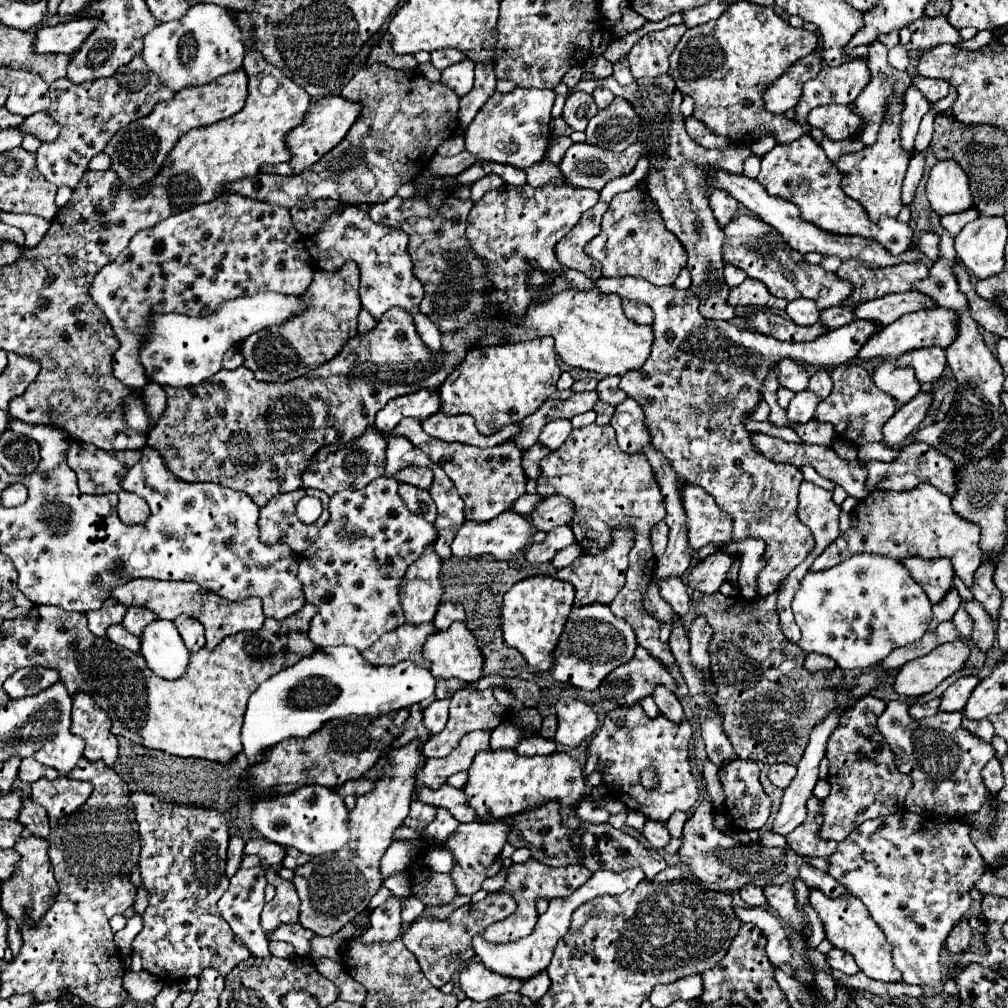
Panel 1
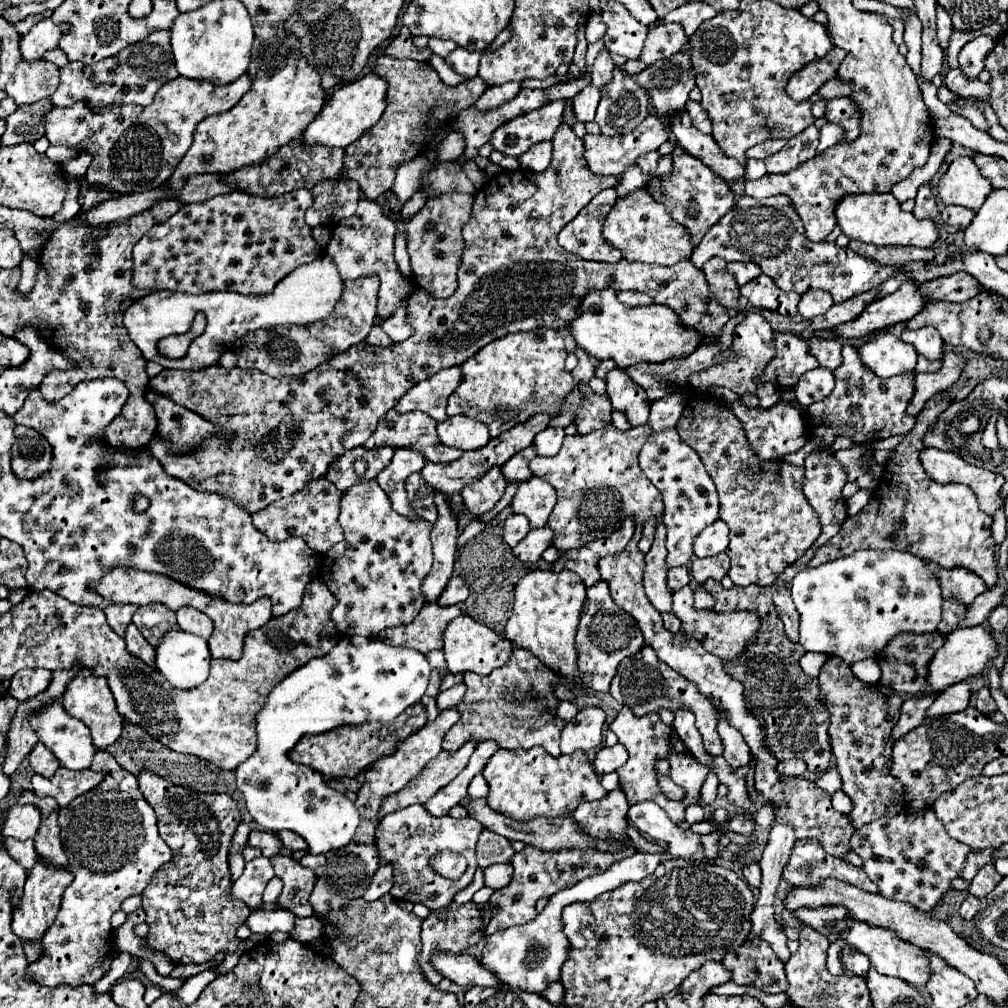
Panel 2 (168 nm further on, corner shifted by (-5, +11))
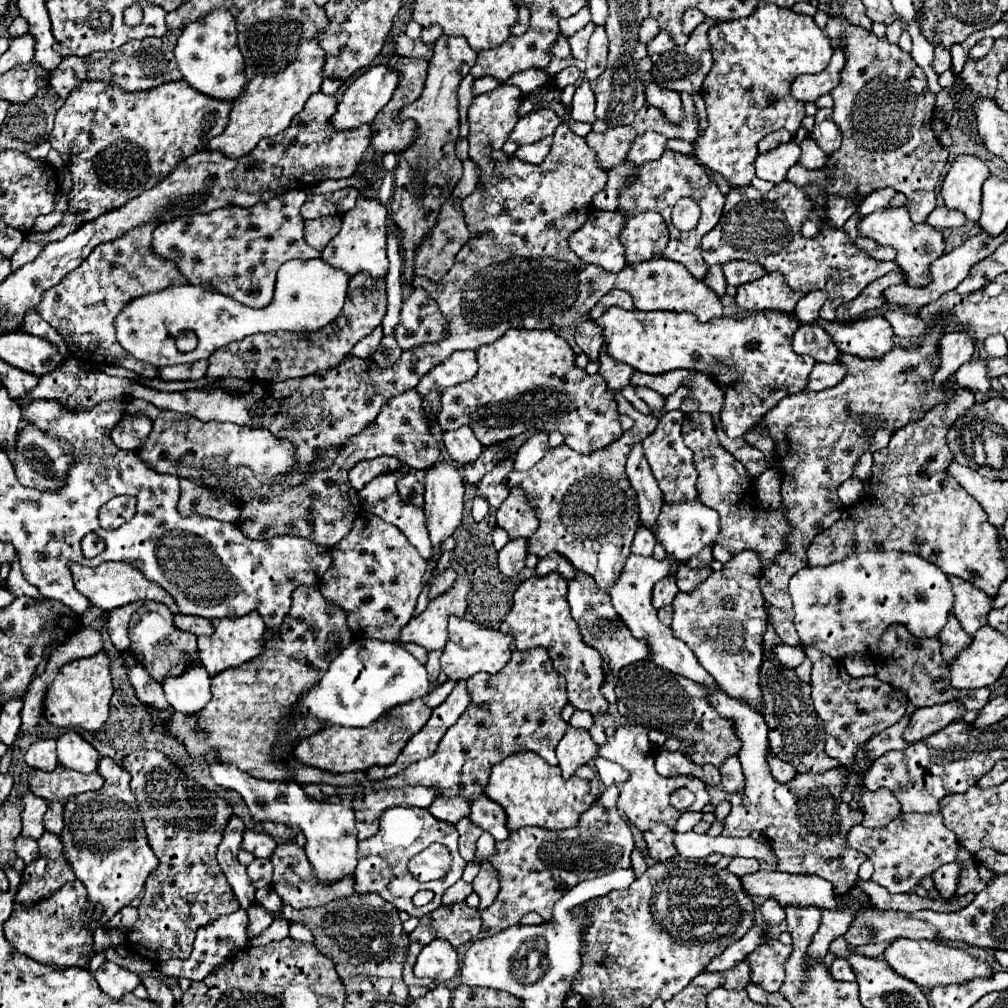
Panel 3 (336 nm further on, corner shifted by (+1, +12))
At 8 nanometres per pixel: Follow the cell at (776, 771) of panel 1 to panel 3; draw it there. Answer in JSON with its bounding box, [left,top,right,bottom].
[768,755,796,783]

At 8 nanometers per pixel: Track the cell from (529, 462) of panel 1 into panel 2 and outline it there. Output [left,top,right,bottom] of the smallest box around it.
[502,448,536,484]

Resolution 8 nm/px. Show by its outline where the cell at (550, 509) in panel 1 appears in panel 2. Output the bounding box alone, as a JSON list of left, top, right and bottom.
[510,476,556,528]

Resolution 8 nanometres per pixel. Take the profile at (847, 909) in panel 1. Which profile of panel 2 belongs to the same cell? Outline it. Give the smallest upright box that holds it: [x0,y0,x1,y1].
[840,920,932,986]

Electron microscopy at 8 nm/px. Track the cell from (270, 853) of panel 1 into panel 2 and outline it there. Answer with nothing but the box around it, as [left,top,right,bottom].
[248,830,282,858]

